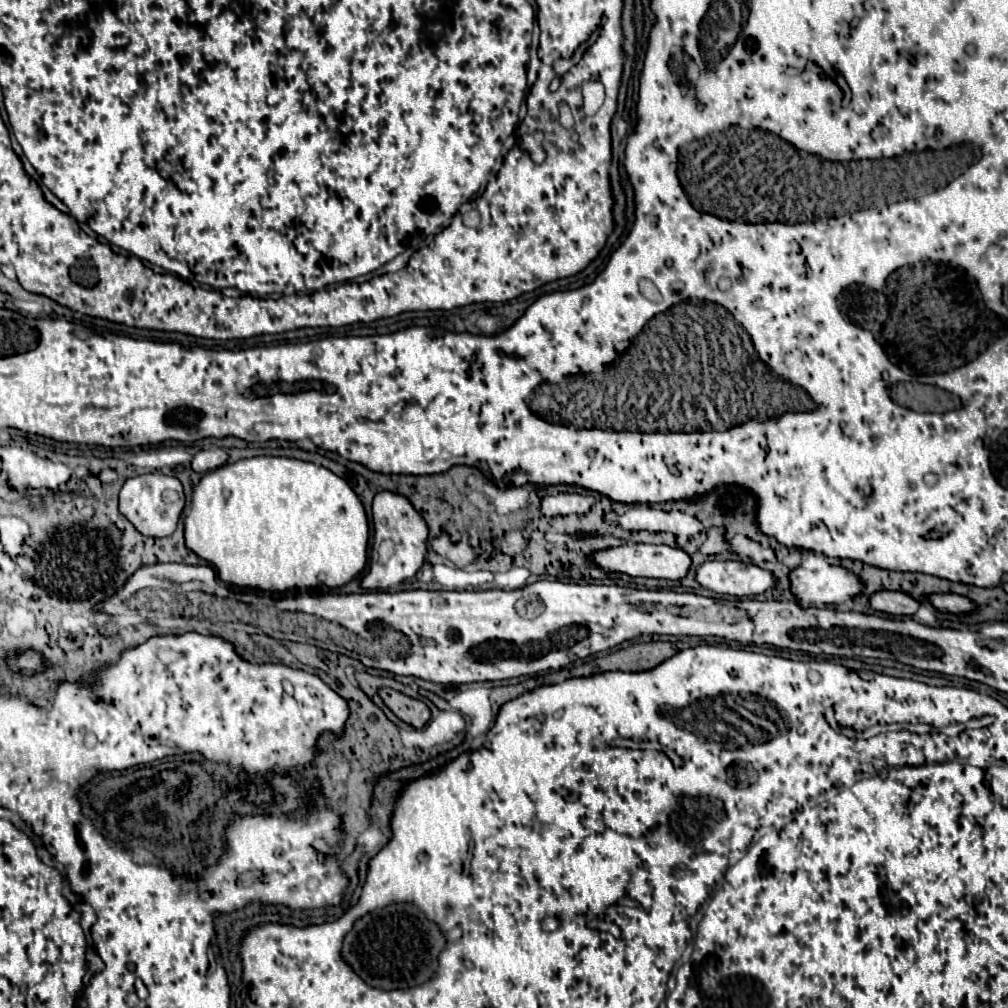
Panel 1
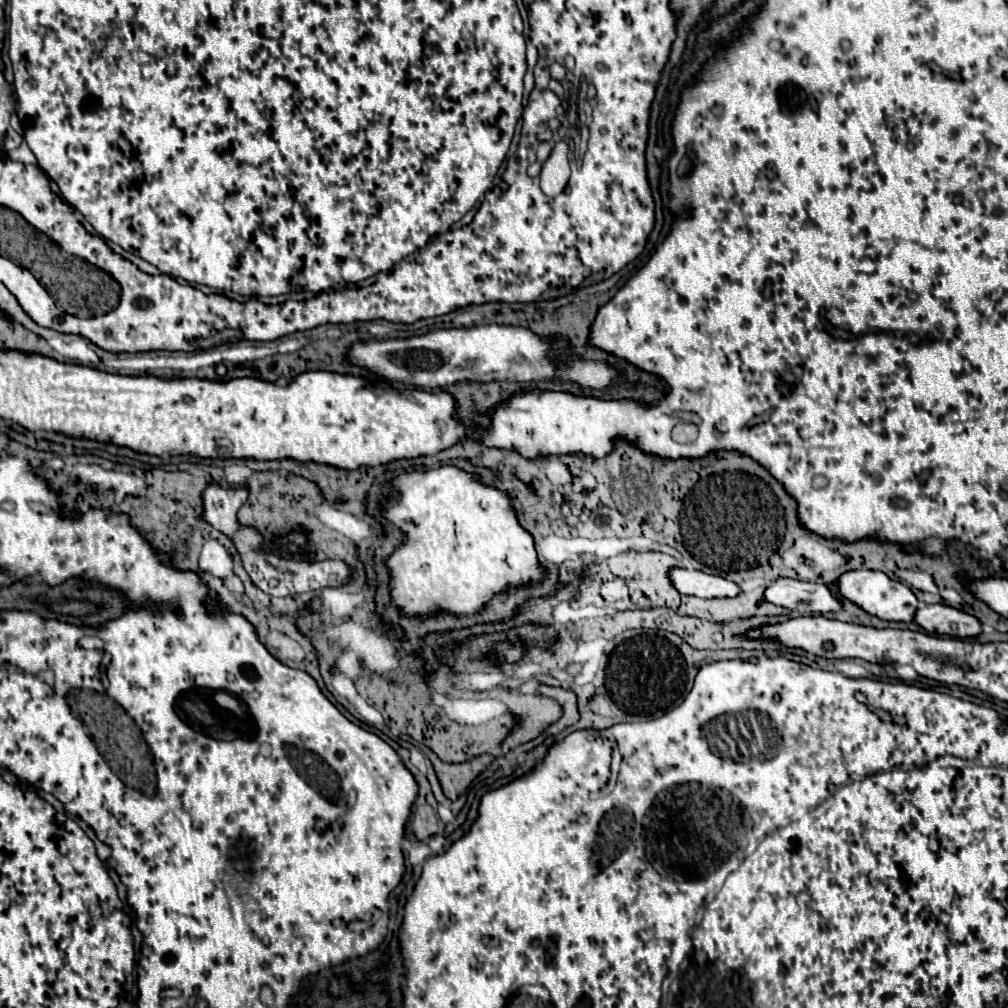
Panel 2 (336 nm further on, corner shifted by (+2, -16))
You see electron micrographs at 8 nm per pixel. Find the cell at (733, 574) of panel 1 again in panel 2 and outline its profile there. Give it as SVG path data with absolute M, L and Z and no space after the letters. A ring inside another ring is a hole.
M778 578L766 588L764 596L772 604L798 612L800 616L834 614L842 610L842 600L830 590L830 586L804 580Z

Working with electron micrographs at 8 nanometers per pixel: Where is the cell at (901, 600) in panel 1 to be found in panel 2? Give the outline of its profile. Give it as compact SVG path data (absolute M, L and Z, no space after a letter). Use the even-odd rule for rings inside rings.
M920 604L916 612L916 624L928 634L944 634L952 638L976 638L982 632L982 624L976 616L944 604Z

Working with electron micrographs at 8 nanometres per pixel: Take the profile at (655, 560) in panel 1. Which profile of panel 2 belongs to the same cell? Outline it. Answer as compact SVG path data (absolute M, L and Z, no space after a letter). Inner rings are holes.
M672 568L670 578L674 586L688 596L698 596L698 598L732 598L740 594L740 588L724 580L722 576L714 574L704 574L700 570L686 570L686 568Z

